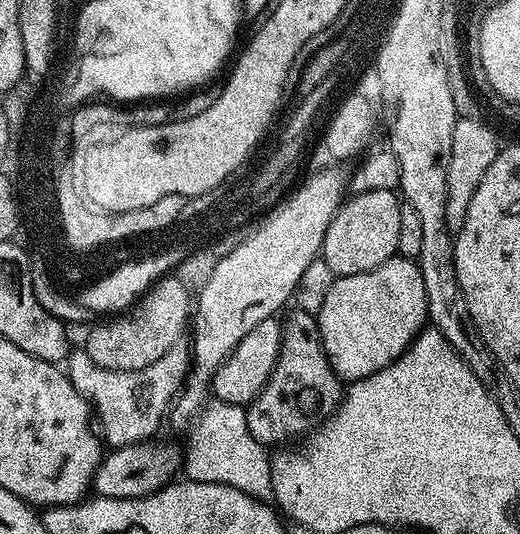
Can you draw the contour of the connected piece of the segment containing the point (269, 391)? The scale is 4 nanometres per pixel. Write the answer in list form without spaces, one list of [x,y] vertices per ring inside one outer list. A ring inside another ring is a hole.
[[[297,307],[290,311],[287,311],[280,320],[282,341],[276,366],[272,370],[268,382],[260,390],[258,397],[245,405],[246,421],[248,422],[248,430],[252,430],[252,438],[256,438],[261,444],[267,446],[273,446],[273,444],[278,444],[274,446],[282,446],[313,432],[325,417],[332,415],[337,410],[344,395],[344,381],[328,362],[326,352],[322,348],[317,315]]]

